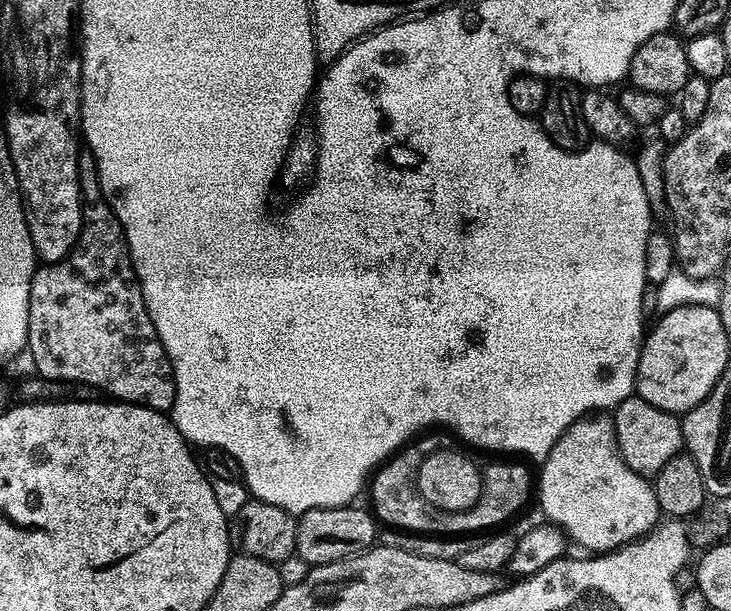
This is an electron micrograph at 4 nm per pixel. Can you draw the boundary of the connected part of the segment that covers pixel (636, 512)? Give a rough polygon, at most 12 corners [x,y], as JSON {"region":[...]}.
{"region":[[604,414],[574,421],[539,465],[543,519],[588,554],[662,516]]}

